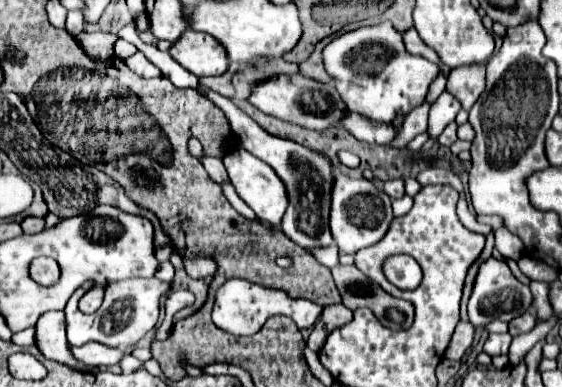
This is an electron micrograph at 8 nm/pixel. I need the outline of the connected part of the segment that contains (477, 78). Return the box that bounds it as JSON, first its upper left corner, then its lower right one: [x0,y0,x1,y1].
[446,66,484,110]

